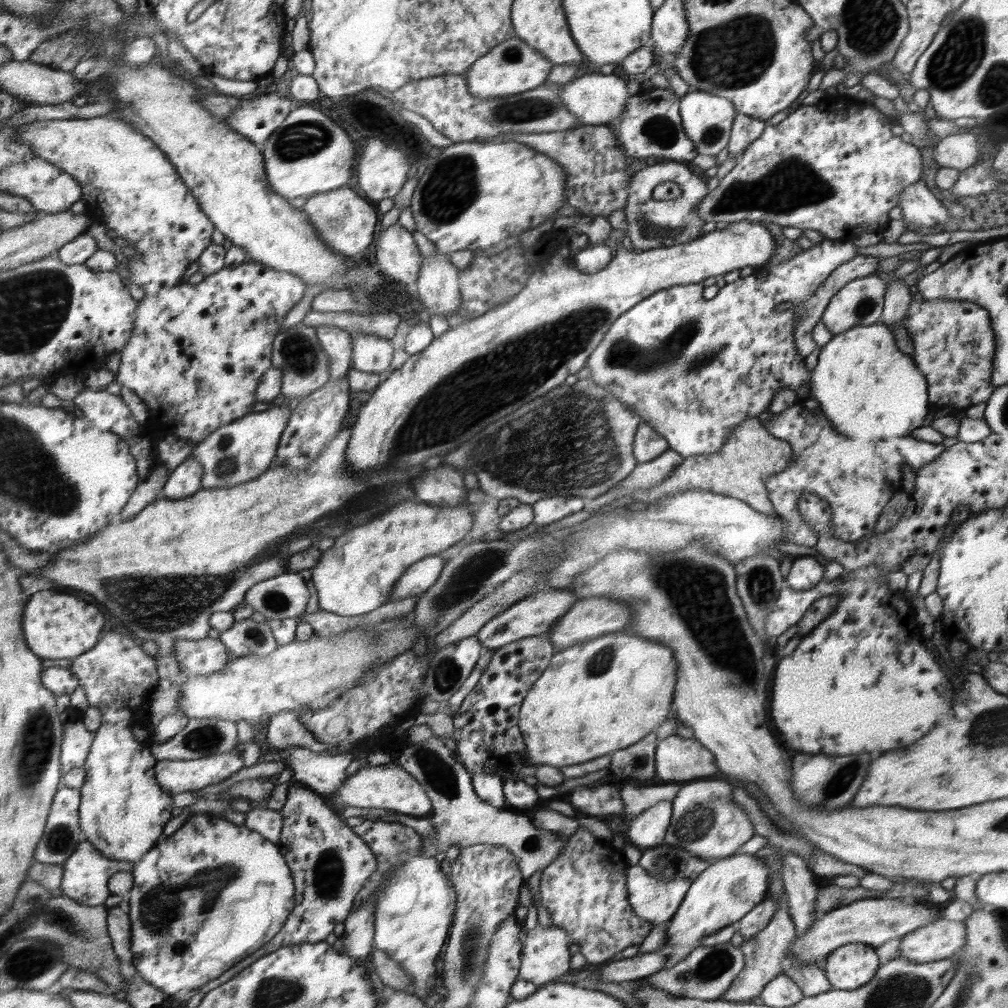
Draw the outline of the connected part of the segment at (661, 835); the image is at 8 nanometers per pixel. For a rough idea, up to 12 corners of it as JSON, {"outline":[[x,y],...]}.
{"outline":[[672,802],[636,816],[631,842],[642,851],[665,843]]}

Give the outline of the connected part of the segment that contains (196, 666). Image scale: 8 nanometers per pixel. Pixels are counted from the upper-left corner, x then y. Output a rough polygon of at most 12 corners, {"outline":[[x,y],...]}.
{"outline":[[220,639],[176,642],[183,673],[210,676],[231,656]]}

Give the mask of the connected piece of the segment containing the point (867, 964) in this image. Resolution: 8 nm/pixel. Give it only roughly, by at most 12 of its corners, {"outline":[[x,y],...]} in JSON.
{"outline":[[850,943],[824,959],[830,984],[864,986],[881,965],[875,947]]}

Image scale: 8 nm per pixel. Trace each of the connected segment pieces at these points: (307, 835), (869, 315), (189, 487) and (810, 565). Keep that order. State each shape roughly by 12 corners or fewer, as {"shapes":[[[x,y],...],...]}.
{"shapes":[[[292,781],[279,841],[288,924],[248,956],[320,942],[379,867],[320,796]],[[876,273],[851,280],[821,321],[832,335],[879,321],[887,289]],[[189,456],[159,496],[188,498],[202,488],[202,464]],[[803,556],[788,563],[786,586],[792,590],[814,588],[826,565]]]}

